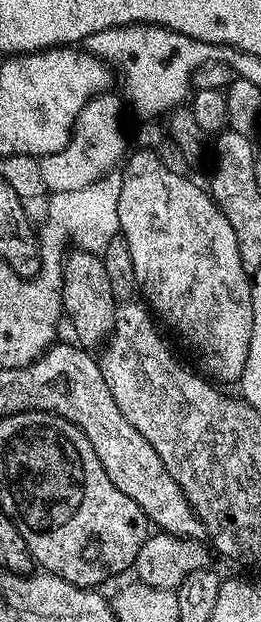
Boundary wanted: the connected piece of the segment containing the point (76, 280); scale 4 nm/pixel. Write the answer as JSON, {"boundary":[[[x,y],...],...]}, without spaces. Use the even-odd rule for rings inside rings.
{"boundary":[[[72,249],[64,257],[64,274],[60,281],[60,302],[63,314],[72,322],[72,331],[81,344],[88,345],[91,339],[104,341],[109,338],[112,322],[116,320],[118,301],[106,278],[106,265],[95,251]]]}

